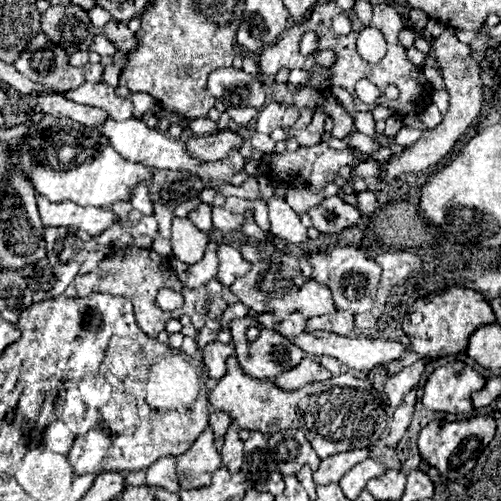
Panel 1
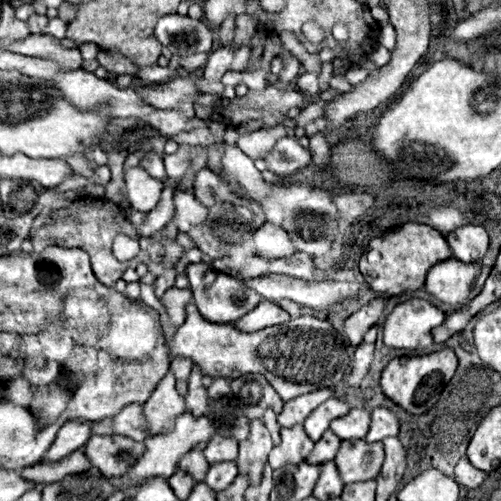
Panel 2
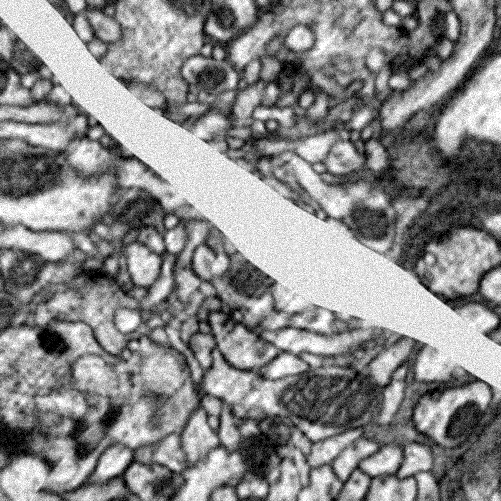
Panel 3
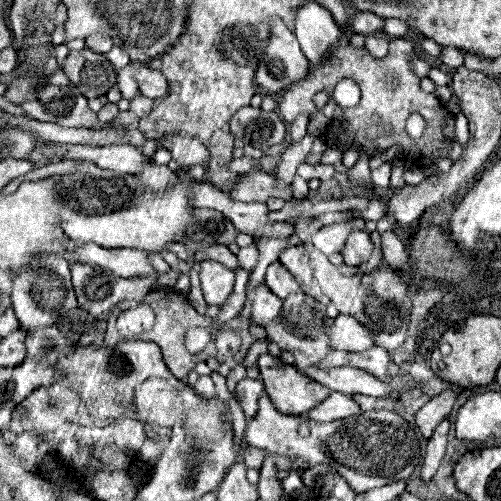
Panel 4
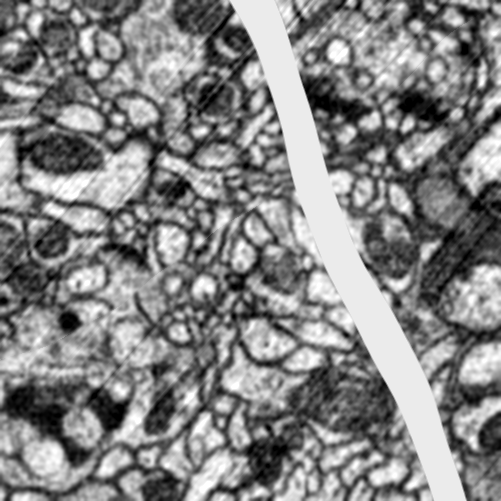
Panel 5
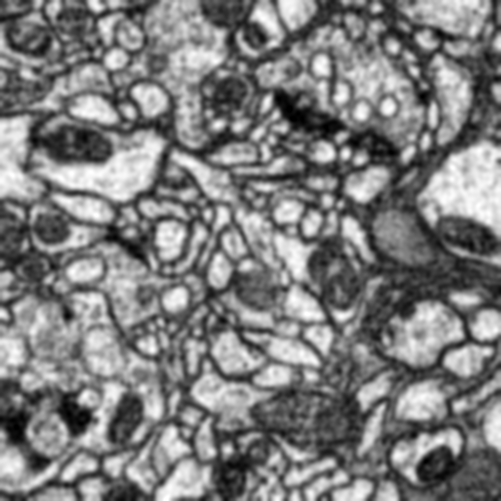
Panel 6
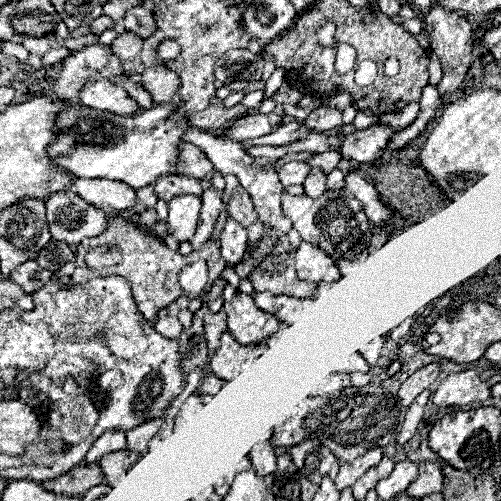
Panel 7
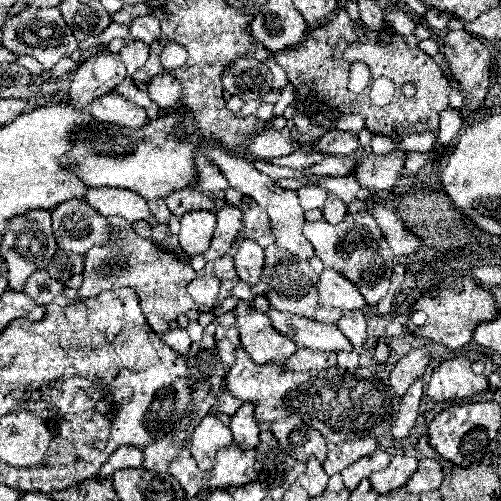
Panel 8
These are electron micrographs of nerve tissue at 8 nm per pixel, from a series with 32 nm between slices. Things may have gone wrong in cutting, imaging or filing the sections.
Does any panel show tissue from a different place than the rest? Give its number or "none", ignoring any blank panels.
none

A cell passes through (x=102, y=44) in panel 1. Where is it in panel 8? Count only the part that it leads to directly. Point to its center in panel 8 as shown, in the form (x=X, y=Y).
(x=127, y=16)

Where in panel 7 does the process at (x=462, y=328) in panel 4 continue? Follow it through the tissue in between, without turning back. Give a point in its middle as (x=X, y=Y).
(x=470, y=330)

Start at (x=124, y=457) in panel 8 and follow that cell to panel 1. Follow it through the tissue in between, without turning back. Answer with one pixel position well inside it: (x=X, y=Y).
(x=108, y=485)

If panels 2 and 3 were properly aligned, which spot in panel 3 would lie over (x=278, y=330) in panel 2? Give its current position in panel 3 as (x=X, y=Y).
(x=299, y=379)

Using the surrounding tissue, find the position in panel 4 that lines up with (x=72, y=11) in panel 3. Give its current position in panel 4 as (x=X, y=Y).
(x=114, y=69)

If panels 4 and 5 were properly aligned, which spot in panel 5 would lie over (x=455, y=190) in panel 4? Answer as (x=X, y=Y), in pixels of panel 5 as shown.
(x=463, y=139)

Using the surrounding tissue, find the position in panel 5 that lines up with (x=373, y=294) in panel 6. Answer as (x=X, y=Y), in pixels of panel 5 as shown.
(x=428, y=261)

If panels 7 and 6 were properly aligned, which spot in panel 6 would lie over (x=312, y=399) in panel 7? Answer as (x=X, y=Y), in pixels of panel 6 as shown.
(x=262, y=389)

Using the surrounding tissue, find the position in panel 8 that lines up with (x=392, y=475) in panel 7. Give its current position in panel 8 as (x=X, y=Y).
(x=388, y=469)

